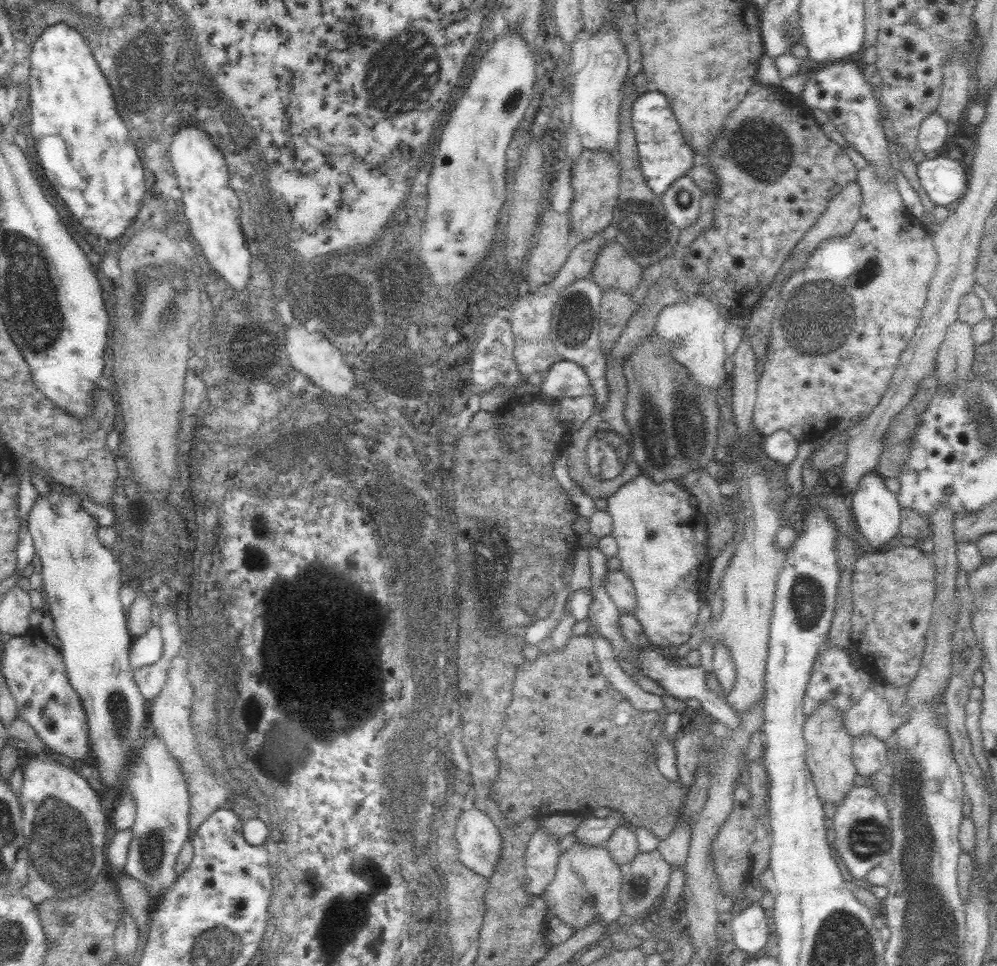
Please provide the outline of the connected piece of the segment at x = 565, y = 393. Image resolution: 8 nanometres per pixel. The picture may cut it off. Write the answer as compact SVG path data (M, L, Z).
M561 358L549 368L540 387L543 397L556 400L580 397L591 390L585 369L571 360Z

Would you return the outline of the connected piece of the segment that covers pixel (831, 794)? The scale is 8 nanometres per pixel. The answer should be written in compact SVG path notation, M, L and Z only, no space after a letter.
M829 702L819 704L819 707L805 720L803 735L807 742L805 759L811 770L817 795L822 803L830 802L840 806L853 789L857 768L854 766L853 738L849 735L843 721L843 714Z

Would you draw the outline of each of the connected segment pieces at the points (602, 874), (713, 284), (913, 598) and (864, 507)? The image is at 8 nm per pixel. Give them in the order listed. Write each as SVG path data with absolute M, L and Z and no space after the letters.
M574 843L560 854L552 882L542 896L551 912L573 929L600 923L608 926L623 914L620 898L623 874L605 846Z
M756 82L755 88L745 96L741 108L730 114L709 152L695 154L698 161L713 166L719 176L720 187L712 226L701 232L690 245L690 253L683 264L691 276L703 280L699 284L699 293L721 304L729 317L751 314L757 308L798 241L820 218L830 200L857 180L859 171L846 150L828 139L820 126L804 118L810 110L790 110L784 106L781 94L777 100L772 98L775 91L774 86Z
M896 546L888 552L868 553L858 557L851 576L853 611L851 616L852 648L862 657L864 670L878 685L908 686L916 677L925 651L925 633L936 595L934 556L922 553L919 546Z
M874 470L863 476L856 490L853 492L852 508L854 510L854 521L859 533L866 538L874 548L882 548L894 537L900 537L901 506L897 494L891 492L884 485L884 478Z

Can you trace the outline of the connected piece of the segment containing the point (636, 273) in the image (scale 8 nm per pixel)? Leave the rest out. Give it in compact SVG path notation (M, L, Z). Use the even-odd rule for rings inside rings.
M611 237L607 238L607 244L597 254L592 278L603 293L609 288L615 288L632 297L632 293L642 282L644 269Z

